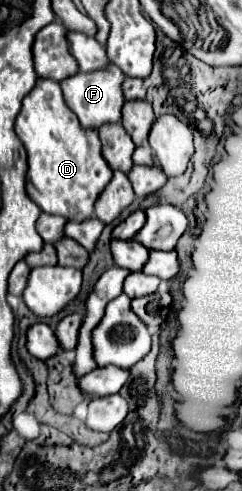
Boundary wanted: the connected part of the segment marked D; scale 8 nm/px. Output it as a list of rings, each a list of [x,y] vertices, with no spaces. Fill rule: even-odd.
[[[40,78],[36,82],[36,88],[24,98],[22,112],[16,120],[16,134],[22,140],[26,152],[28,152],[28,174],[26,174],[26,190],[30,198],[48,214],[64,216],[66,220],[82,222],[86,218],[92,218],[94,214],[94,202],[104,192],[106,184],[112,178],[112,170],[106,164],[106,160],[100,154],[100,140],[98,132],[84,130],[78,120],[74,120],[74,112],[66,108],[66,102],[62,100],[62,90],[58,88],[58,82]]]

